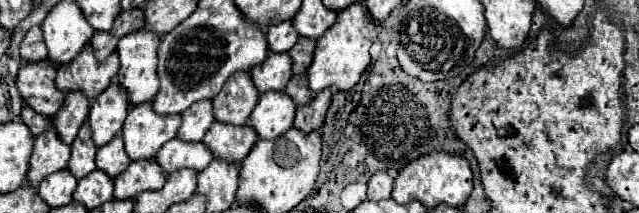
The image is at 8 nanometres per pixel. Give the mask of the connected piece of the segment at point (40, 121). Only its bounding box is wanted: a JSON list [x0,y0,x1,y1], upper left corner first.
[20,105,48,135]

